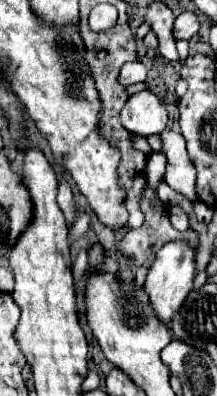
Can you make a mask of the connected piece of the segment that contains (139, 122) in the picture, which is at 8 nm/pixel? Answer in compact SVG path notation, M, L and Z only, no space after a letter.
M151 91L131 95L121 111L121 121L125 123L125 127L141 137L163 133L167 119L169 117L165 105Z

